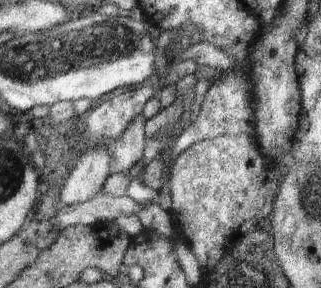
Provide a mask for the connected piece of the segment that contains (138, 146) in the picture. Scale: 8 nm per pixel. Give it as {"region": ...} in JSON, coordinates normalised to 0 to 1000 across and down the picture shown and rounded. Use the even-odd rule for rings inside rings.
{"region":[[[442,396],[430,399],[386,458],[340,507],[352,549],[349,594],[386,597],[421,573],[452,524],[461,476],[449,469],[449,431],[455,417]]]}

